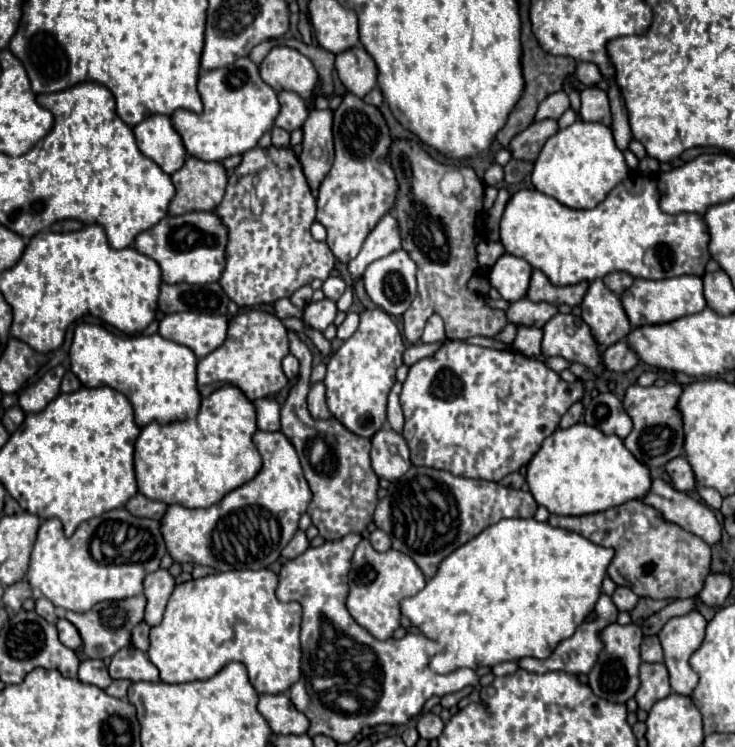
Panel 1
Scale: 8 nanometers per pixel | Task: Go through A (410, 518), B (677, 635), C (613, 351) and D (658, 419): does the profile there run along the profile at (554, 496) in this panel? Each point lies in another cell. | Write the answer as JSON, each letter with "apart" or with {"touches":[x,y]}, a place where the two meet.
{"A":{"touches":[534,497]},"B":"apart","C":"apart","D":{"touches":[635,457]}}

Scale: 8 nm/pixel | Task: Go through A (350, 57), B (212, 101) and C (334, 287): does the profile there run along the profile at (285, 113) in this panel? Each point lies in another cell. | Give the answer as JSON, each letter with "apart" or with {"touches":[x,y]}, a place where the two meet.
{"A":"apart","B":{"touches":[279,108]},"C":"apart"}

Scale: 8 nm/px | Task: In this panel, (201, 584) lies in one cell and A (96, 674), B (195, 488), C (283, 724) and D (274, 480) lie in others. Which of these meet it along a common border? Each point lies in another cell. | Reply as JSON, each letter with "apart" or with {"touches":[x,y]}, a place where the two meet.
{"A":"apart","B":"apart","C":{"touches":[272,693]},"D":{"touches":[243,569]}}

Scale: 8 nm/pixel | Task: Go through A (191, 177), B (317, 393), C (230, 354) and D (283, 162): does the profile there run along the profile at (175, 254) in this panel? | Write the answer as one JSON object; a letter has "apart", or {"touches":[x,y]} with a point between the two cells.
{"A":{"touches":[190,211]},"B":"apart","C":"apart","D":{"touches":[226,241]}}

